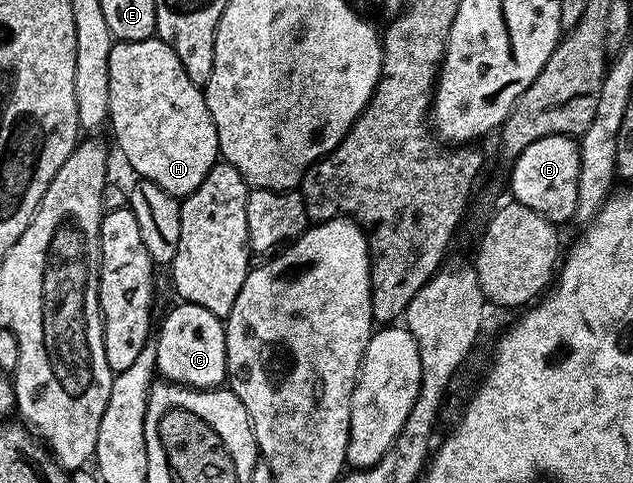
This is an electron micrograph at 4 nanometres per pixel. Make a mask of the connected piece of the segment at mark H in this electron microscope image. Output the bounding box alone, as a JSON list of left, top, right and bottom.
[108,36,219,200]

